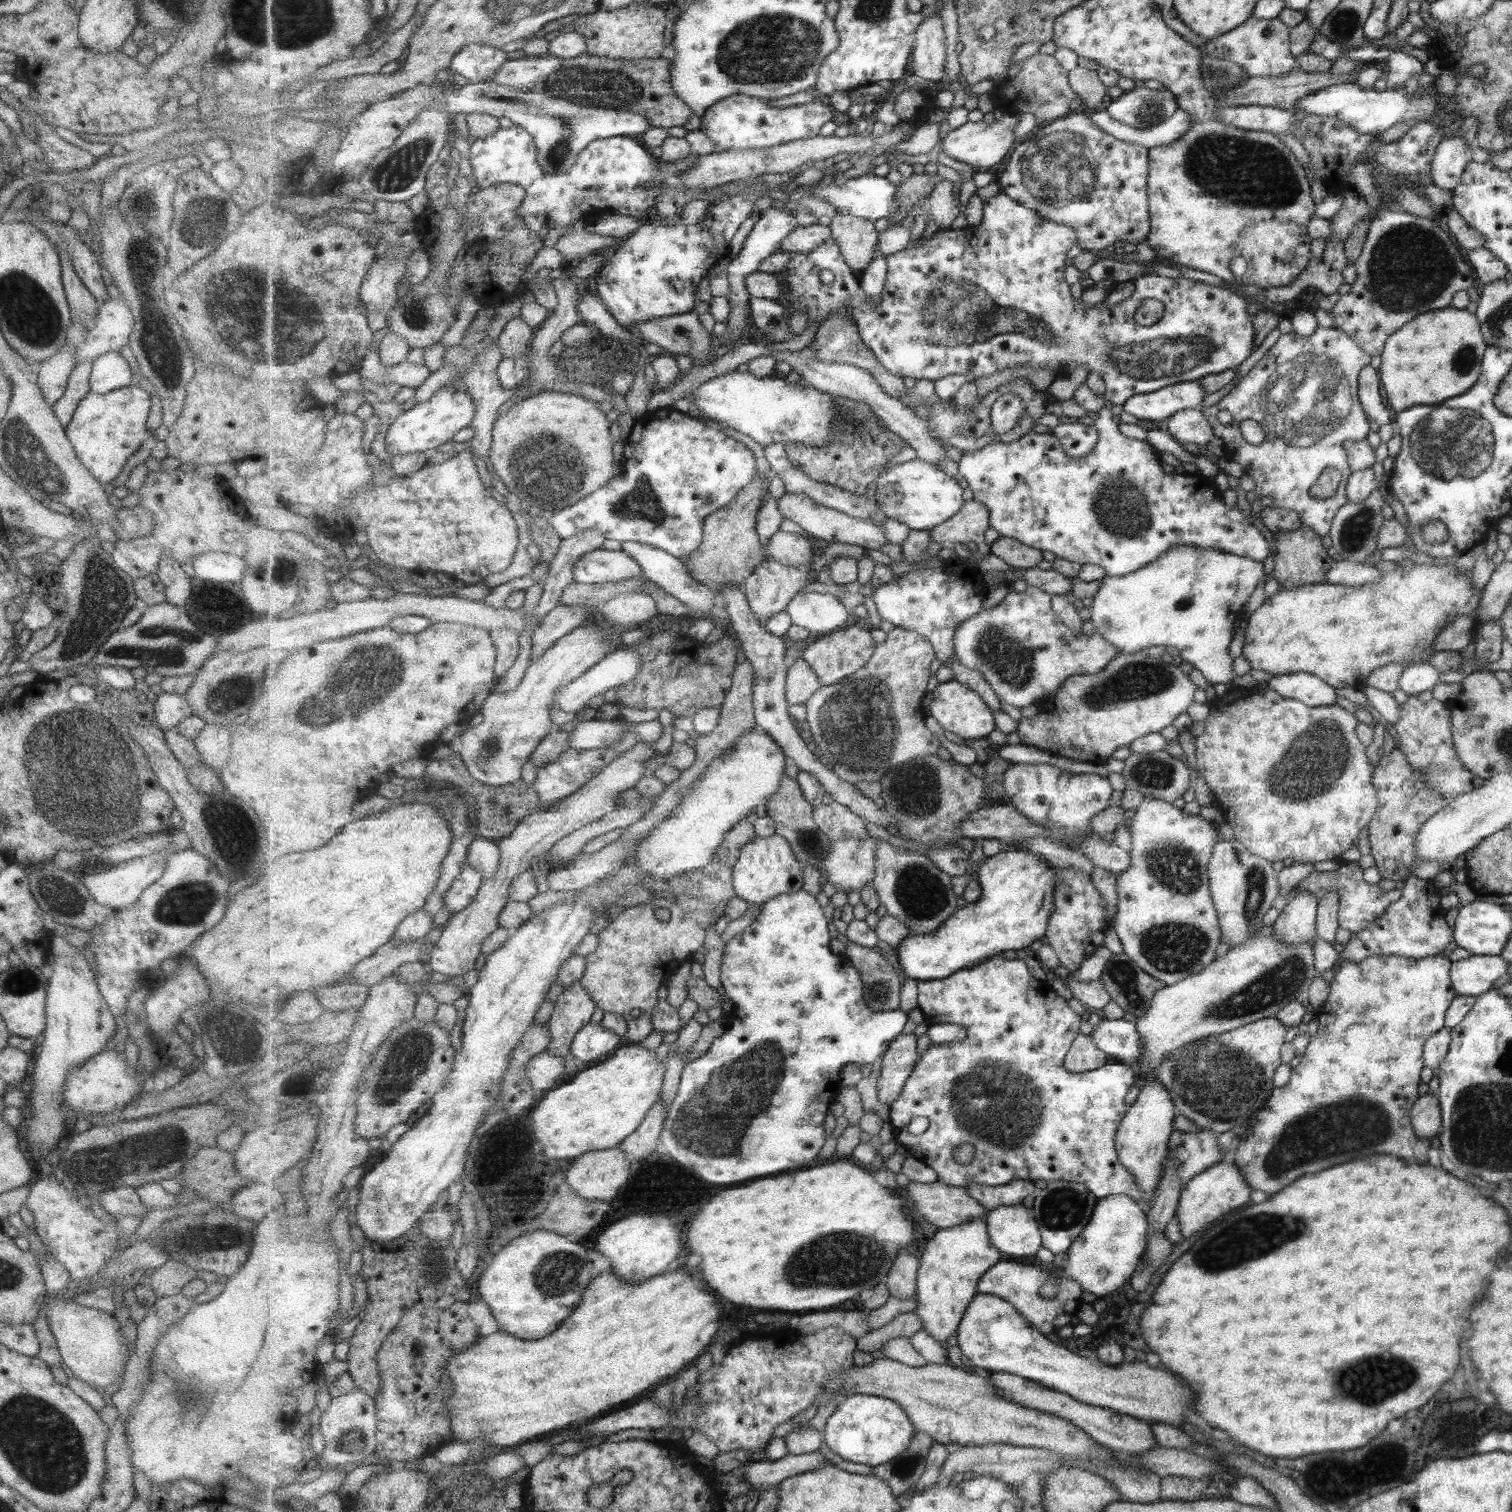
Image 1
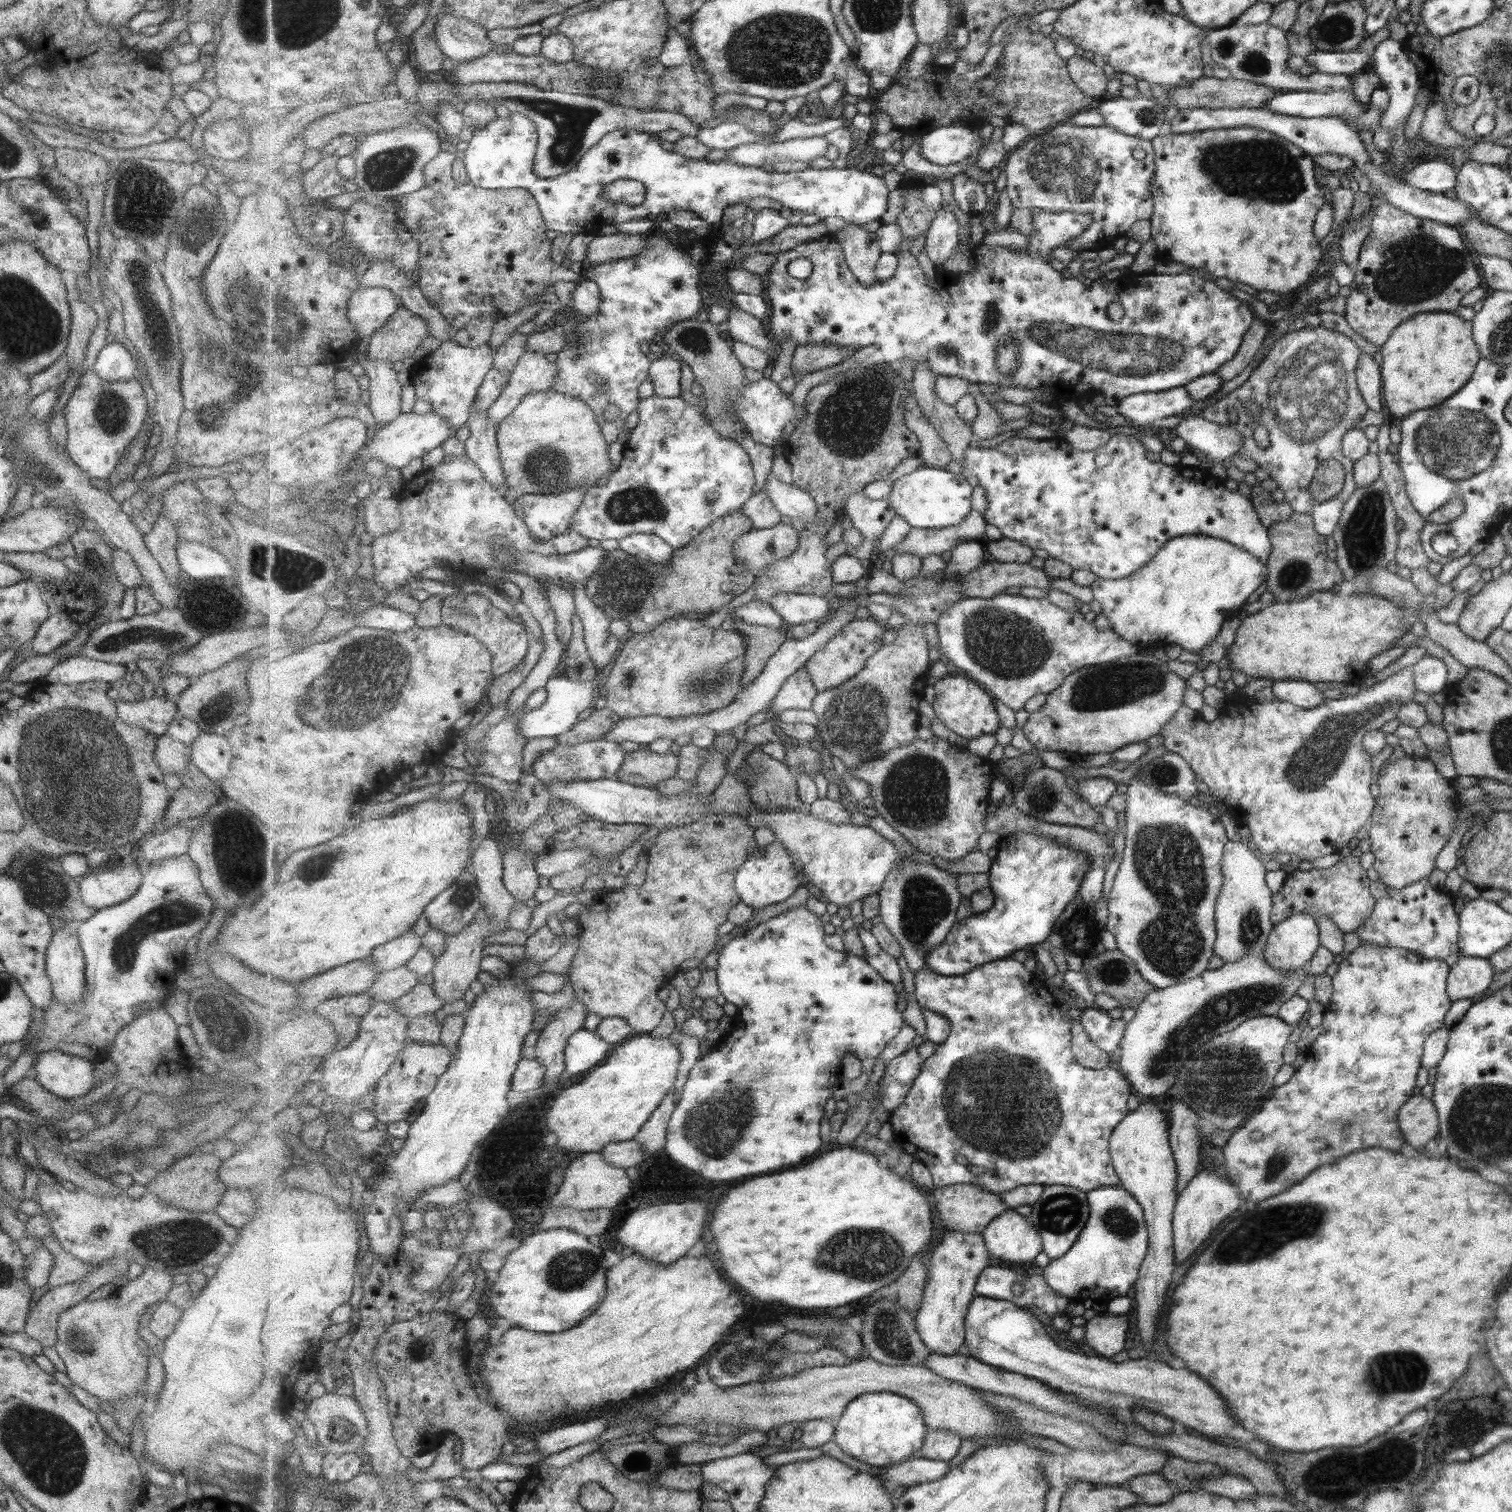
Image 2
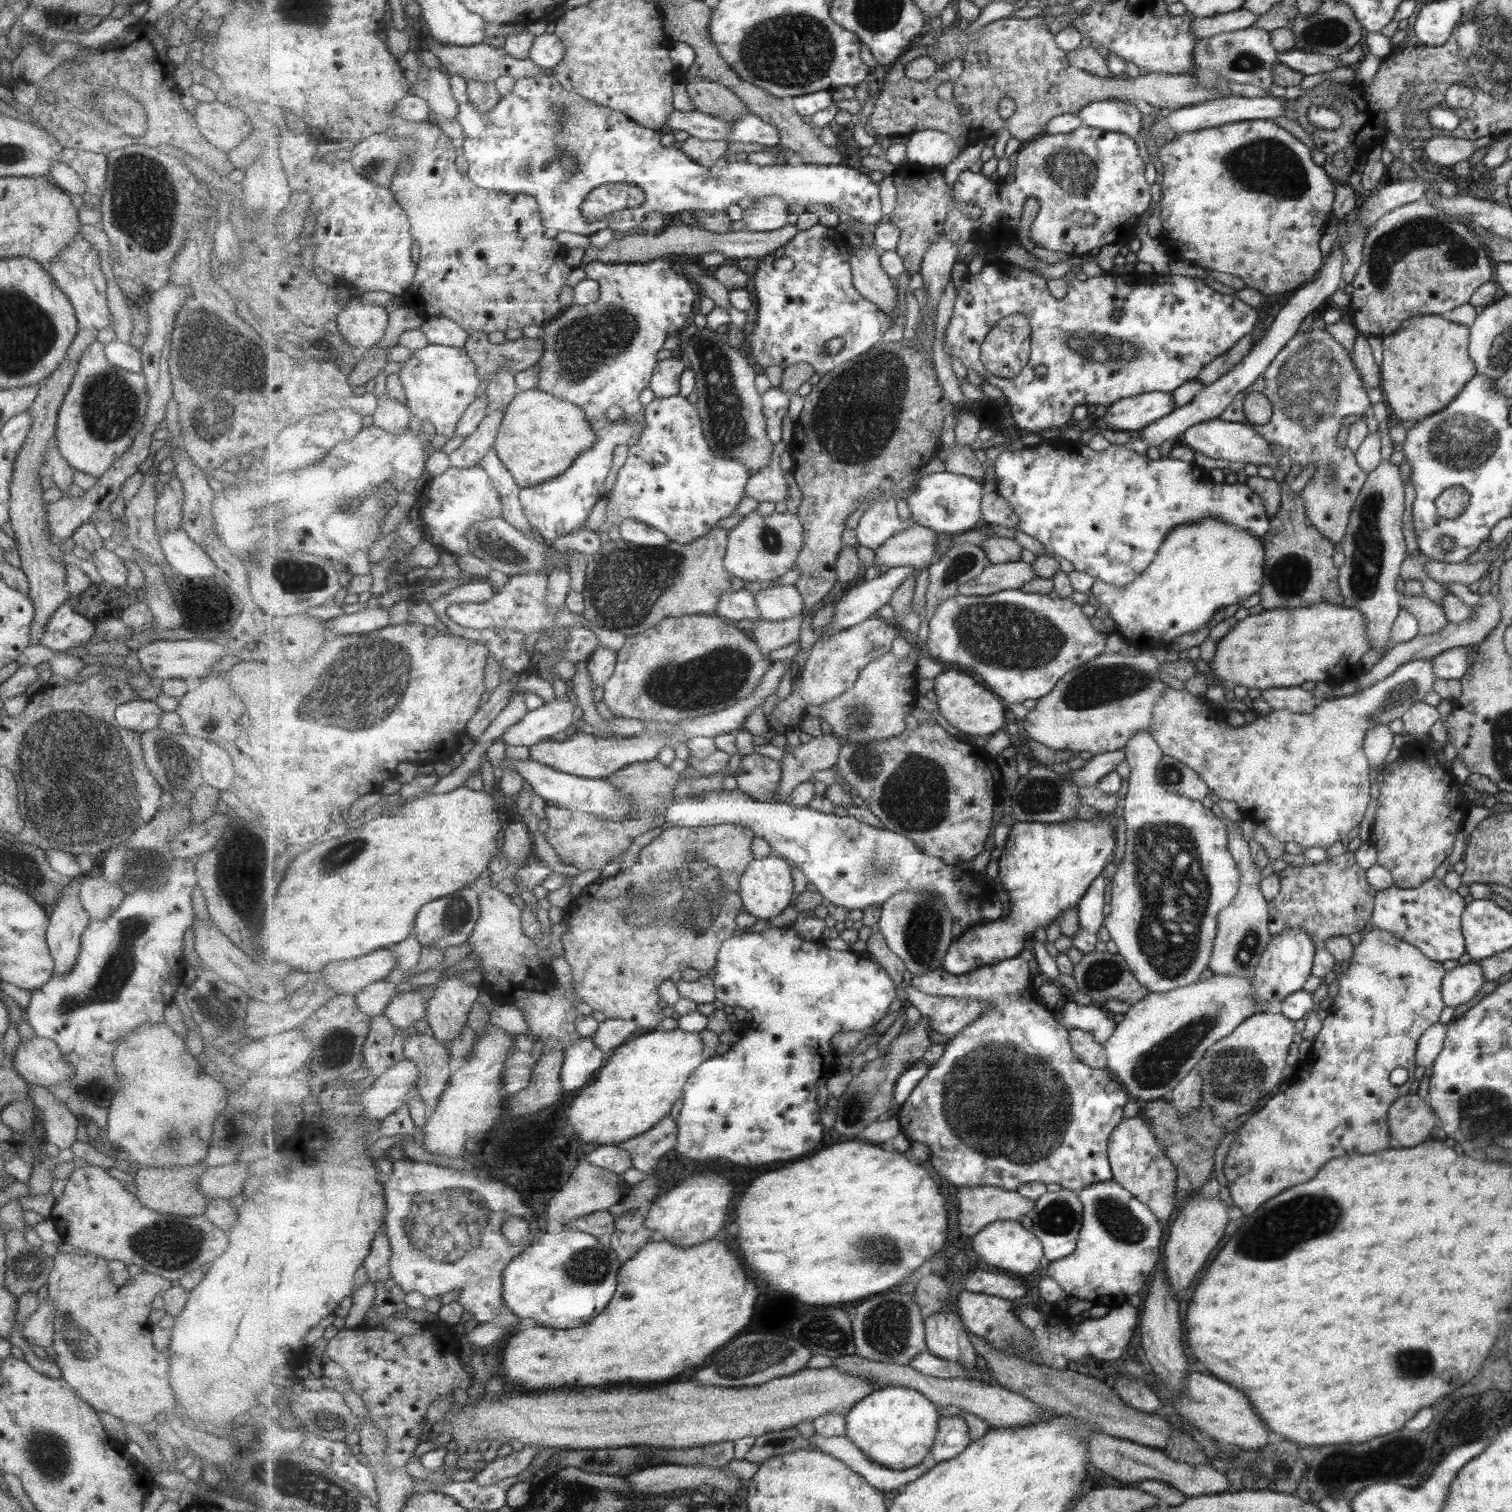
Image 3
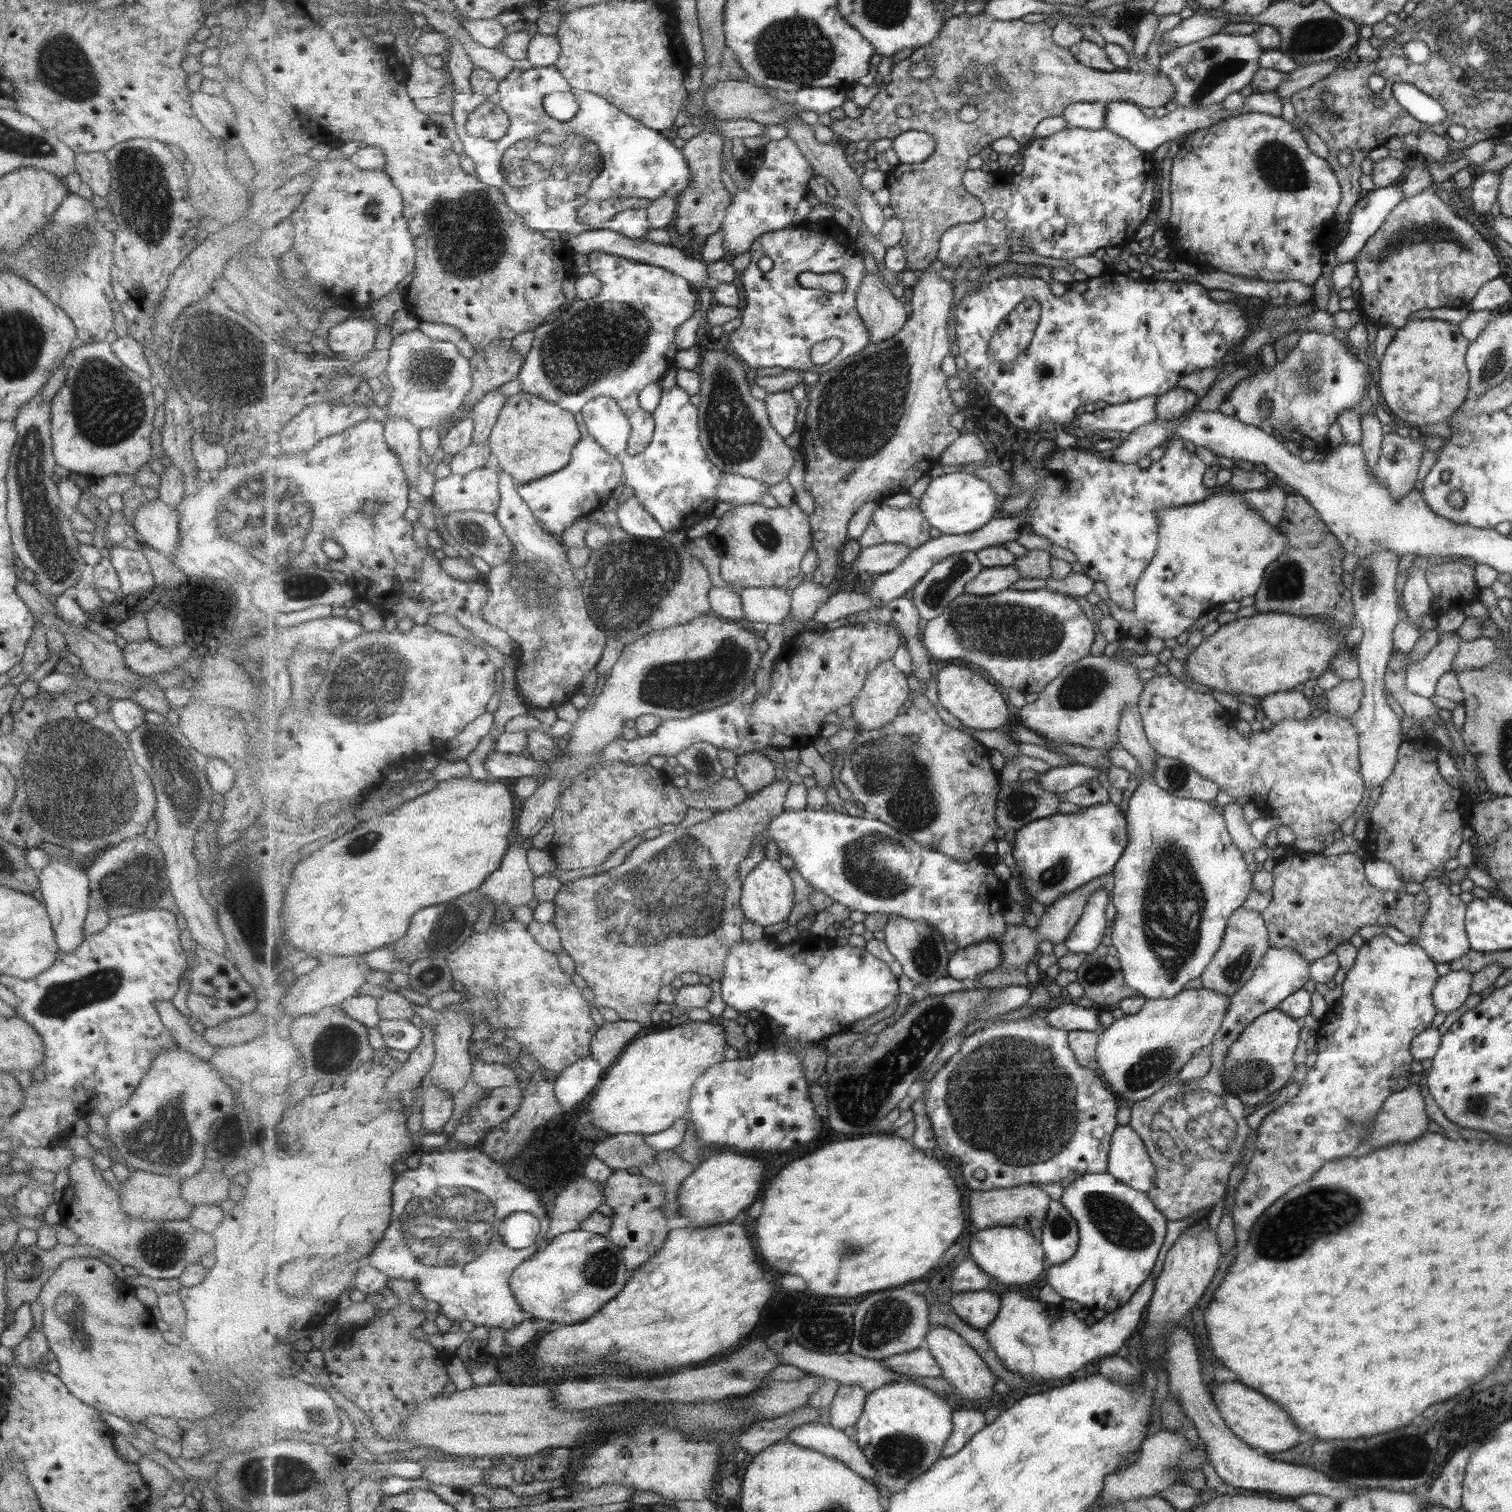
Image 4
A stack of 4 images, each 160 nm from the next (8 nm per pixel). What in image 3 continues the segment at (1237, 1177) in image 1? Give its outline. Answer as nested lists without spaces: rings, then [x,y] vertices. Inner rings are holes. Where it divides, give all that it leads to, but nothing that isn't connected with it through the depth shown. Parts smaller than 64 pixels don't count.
[[[1195,1193],[1171,1224],[1164,1245],[1162,1258],[1164,1258],[1165,1282],[1173,1294],[1181,1294],[1195,1282],[1197,1272],[1205,1266],[1211,1250],[1217,1246],[1227,1226],[1227,1207],[1217,1197],[1197,1199],[1194,1195]]]

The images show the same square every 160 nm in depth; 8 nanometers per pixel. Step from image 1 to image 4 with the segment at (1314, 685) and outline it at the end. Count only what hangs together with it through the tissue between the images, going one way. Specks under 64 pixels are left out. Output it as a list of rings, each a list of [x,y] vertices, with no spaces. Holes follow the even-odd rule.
[[[1277,692],[1260,700],[1264,716],[1272,723],[1286,718],[1303,720],[1308,717],[1314,705],[1312,697],[1307,692]]]

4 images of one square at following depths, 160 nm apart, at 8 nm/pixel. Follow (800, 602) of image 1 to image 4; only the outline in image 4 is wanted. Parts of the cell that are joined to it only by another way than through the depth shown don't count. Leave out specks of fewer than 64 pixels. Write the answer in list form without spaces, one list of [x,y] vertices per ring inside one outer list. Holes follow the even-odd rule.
[[[757,587],[743,589],[741,601],[750,623],[782,624],[792,614],[791,589]]]

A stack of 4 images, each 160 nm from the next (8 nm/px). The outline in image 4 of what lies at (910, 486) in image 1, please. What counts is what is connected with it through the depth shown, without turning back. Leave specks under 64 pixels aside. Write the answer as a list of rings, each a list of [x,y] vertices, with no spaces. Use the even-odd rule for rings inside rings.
[[[969,468],[948,474],[936,472],[919,502],[927,522],[941,533],[954,535],[969,534],[983,528],[998,516],[1001,499],[989,481],[977,478]]]

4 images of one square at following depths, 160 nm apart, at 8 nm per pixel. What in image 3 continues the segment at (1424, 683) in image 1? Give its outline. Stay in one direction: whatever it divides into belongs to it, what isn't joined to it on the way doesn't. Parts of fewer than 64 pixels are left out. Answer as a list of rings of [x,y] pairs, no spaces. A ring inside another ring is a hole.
[[[1453,647],[1431,658],[1434,666],[1433,680],[1460,680],[1471,667],[1467,647]]]

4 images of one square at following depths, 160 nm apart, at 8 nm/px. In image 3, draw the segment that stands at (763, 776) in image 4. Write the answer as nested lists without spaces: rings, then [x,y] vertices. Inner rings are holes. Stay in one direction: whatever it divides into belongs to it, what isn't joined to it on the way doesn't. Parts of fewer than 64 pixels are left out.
[[[749,753],[739,759],[739,768],[735,773],[737,788],[746,792],[751,798],[759,802],[778,802],[776,790],[782,779],[782,763],[773,758],[758,753]]]

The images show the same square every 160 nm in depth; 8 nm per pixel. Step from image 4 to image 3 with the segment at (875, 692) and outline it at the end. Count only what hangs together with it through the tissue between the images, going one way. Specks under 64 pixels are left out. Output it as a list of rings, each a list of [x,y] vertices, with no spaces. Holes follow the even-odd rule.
[[[916,649],[908,658],[899,658],[889,652],[870,662],[863,670],[856,686],[841,697],[826,702],[821,718],[831,726],[830,734],[839,735],[842,745],[866,743],[901,735],[907,730],[905,716],[917,704],[917,671],[919,651]]]

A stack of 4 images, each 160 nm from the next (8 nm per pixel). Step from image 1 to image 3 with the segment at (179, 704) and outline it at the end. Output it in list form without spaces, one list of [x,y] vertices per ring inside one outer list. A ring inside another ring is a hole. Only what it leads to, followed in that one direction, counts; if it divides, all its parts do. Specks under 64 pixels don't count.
[[[131,700],[115,707],[114,717],[116,723],[127,730],[143,732],[157,727],[161,709],[150,700]]]

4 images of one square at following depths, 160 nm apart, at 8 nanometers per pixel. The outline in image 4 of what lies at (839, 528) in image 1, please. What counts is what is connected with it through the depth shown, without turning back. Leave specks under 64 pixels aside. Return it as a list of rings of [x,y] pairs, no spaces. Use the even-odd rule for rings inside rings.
[[[723,473],[716,488],[716,497],[718,502],[741,506],[756,503],[768,487],[760,480],[733,473]]]

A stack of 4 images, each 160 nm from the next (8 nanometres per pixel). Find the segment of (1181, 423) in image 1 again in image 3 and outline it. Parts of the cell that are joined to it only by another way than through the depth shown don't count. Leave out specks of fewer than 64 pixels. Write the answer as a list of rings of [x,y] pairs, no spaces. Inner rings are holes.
[[[1219,418],[1203,421],[1184,430],[1180,443],[1192,448],[1194,452],[1201,452],[1201,454],[1209,456],[1209,458],[1221,458],[1228,462],[1243,462],[1243,464],[1256,466],[1263,465],[1273,470],[1280,465],[1280,460],[1272,455],[1269,443],[1264,441],[1249,424],[1222,421]]]

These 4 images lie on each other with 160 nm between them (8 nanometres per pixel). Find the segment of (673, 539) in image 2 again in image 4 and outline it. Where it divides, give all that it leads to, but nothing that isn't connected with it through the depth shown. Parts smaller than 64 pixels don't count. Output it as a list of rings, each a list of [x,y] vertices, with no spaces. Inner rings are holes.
[[[679,385],[664,391],[662,401],[653,413],[656,418],[654,439],[645,452],[636,454],[623,462],[625,485],[633,488],[645,508],[661,523],[666,532],[687,531],[697,522],[711,516],[718,502],[716,488],[722,479],[722,470],[709,458],[708,451],[700,441],[700,408],[692,402],[687,390]]]

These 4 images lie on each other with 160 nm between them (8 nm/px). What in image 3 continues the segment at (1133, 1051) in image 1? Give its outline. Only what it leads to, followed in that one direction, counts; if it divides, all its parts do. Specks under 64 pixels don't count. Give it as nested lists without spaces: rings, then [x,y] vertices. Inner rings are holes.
[[[1070,1000],[1062,1008],[1062,1019],[1069,1030],[1077,1029],[1091,1034],[1092,1038],[1104,1044],[1112,1036],[1116,1025],[1113,1020],[1107,1018],[1104,1009],[1100,1005],[1077,1005]]]

